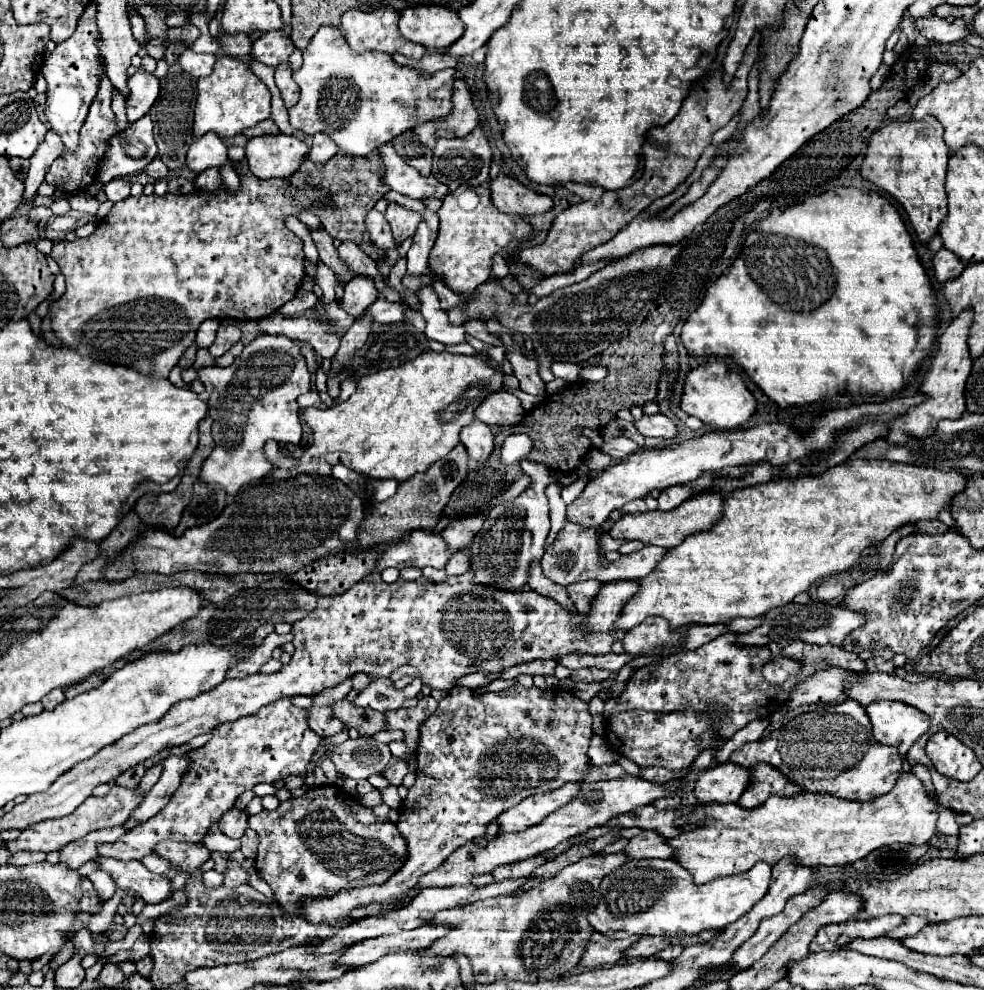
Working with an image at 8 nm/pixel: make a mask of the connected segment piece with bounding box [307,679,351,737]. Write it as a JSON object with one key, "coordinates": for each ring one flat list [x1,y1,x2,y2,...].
{"coordinates":[[351,679,343,681,339,687,327,689,325,693,313,697,313,705,307,709,307,719,309,719,309,727,319,737,331,737,343,729,343,723,333,715,331,705,337,699,345,699,349,691,351,691]]}

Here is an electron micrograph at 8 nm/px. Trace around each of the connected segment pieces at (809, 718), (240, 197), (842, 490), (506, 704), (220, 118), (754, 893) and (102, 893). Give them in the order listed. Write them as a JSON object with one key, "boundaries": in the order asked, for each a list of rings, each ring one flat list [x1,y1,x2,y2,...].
{"boundaries":[[[853,699,793,717,761,741,745,743,733,751,731,763,739,767,769,763,803,791,827,793,849,801,869,801,889,793,901,771,897,749,873,741,865,707]],[[247,171,245,175,241,175,241,185,237,191,229,191,225,185,221,185,217,191,201,191,195,189,189,195,173,195,173,193,165,193,163,197,159,195,139,195,139,197,127,197,125,201,119,201,113,205,113,209,109,211,109,217,103,217,97,223,97,229,93,235,85,237,85,239,75,239,75,241,61,241,55,243,51,257,57,261,61,273,65,275,67,281,67,291,65,295,55,301,49,311,51,311,51,325,55,335,69,347,79,349,81,355,89,355,93,359,99,361,107,361,113,365,125,365,125,367,133,367,145,375,155,373,161,377,167,377,169,371,179,363,181,355,185,353,185,349,195,341,195,333,199,329,199,325,205,319,237,319,237,321,257,321,263,319,267,315,273,315,279,307,283,307,287,301,291,301,295,297,295,293,299,291,299,285,305,277,305,253,303,253,303,241,287,229,285,225,285,217,293,215,297,217,299,211,307,211,313,207,313,203,319,203,319,207,333,207,331,201,331,193,319,187,293,187,287,179,257,179,251,175,251,171]],[[853,459,841,465,835,465,831,469,827,469,823,475,815,475,815,477,801,477,801,481,769,481,769,483,761,483,755,487,745,487,745,489,735,489,731,493,727,493,725,497,725,509,721,513,721,519,707,531,699,531,695,535,689,535,679,547,669,549,665,553,665,557,657,563,657,567,643,579,639,579,639,591,625,603,625,607,621,609,619,619,615,621,613,629,623,629,629,631,635,625,643,623,647,617,657,615,657,617,665,617,669,621,669,629,679,629,685,625,715,625,715,623,725,623,729,619,735,617,761,617,765,615,769,609,787,605,793,601,793,597,801,591,807,591,811,587,811,583,815,583,817,579,823,579,827,575,835,575,835,573,843,573,849,567,855,565,857,557,861,557,861,551,873,543,879,543,883,539,887,539,897,527,901,527,903,523,917,523,921,519,937,519,941,509,949,509,951,501,957,493,961,493,961,489,965,489,965,475,959,471,939,471,939,469,931,469,931,467,917,467,917,465,905,465,905,463,891,463,891,461,871,461,871,459]],[[455,685,419,727,419,745,415,751,417,779,409,787,397,823,401,835,407,839,409,849,405,865,385,885,371,885,365,889,349,889,345,893,337,893,337,897,329,897,329,901,313,901,305,905,301,913,305,913,305,917,309,917,309,921,317,925,333,925,335,933,335,929,351,923,349,913,353,911,353,907,377,901,393,901,401,893,407,893,409,889,413,889,413,885,417,885,421,875,437,869,437,865,443,865,453,849,465,845,465,841,485,837,487,825,499,813,511,809,527,797,559,789,563,783,581,783,591,771,591,763,587,759,591,735,592,715,587,711,587,703,577,699,571,691,553,689,551,693,545,693,537,687,525,689,523,685,513,685,503,691,479,693,475,689]],[[221,57,209,77,197,81,197,105,195,105,195,123,193,133,205,135,207,131,217,133,219,137,235,137,247,127,257,125,259,121,271,115,271,93,267,85,249,69,247,63,235,57]],[[673,859,627,861,601,881,601,897,589,915,589,925,609,939,631,935,695,935,703,929,719,931,743,917,767,893,769,877,771,867,761,861,747,873,715,877,705,885,693,885,689,873]],[[91,871,89,875,87,875,87,879,93,883,93,887,95,887,95,891,97,891,97,897,99,897,99,901,101,903,105,903,107,899,111,899,113,897,113,893,115,893,115,885,113,885,113,879,105,873,105,871]]]}

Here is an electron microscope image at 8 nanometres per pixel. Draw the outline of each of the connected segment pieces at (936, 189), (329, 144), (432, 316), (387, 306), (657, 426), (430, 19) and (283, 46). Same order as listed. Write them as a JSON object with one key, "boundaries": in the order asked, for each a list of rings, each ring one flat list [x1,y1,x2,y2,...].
{"boundaries":[[[925,117,921,121,891,121,873,133,869,141,861,177,875,183,903,205,921,243,929,243,939,223,947,217,947,193,943,185,949,157,951,151,943,141,941,123,937,123,935,117]],[[317,133,317,135,313,135,311,151,309,151,307,159,313,163,325,163,337,153,337,149,339,147,329,137,325,137,325,133]],[[431,285,421,287,421,291,417,293,419,301,421,301,421,315,427,321,425,327,425,335,433,341,439,341,443,345,457,345,457,343,465,343,465,329,463,327,453,327,447,321,445,311,439,307,439,299,433,293]],[[379,297,369,309,367,309,369,315,373,315,373,321,377,323,399,323,399,321,405,321,405,311,403,311,403,305,401,303,391,303,383,297]],[[645,415,641,419,633,421,637,431,645,437,665,437,665,439,673,439,677,435,675,423,665,417,665,415]],[[439,5,409,7,401,13,399,31,405,39,431,49,451,47,465,33,457,11]],[[277,29,277,31,263,33,253,43,253,57,263,61,265,65,277,67,279,63,285,63,289,59,293,49,295,49,295,45,293,45,291,37,285,31]]]}

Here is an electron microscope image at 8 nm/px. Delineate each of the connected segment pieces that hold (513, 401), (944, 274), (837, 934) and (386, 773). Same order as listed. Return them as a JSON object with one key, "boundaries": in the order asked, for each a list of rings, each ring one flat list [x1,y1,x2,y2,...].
{"boundaries":[[[497,391,487,395,481,405,475,411,475,417,485,421,487,425,517,425,523,419,525,409,521,407,521,401,511,391]],[[941,249,939,253,935,253,933,257,933,269,935,269,935,279,939,283,945,283,949,279,955,279,961,275,961,271,965,269,965,263,953,255,951,251,947,249]],[[883,915,869,921,845,921,839,925,825,925,809,945,809,953,819,951,835,951,843,945,851,943,853,939,873,939,891,931,903,923,903,917,897,915]],[[397,761,395,765,389,765,387,769,383,769,381,775,389,781,389,785,401,785,405,773,407,773,407,763,405,761]]]}

